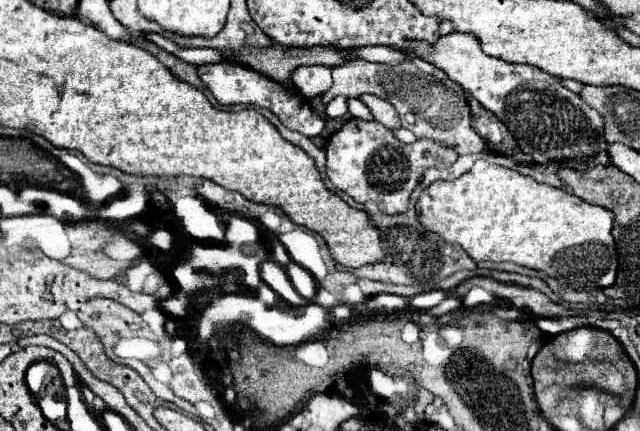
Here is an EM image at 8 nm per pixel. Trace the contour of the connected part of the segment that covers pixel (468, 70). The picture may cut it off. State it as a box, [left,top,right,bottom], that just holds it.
[412,32,610,170]

